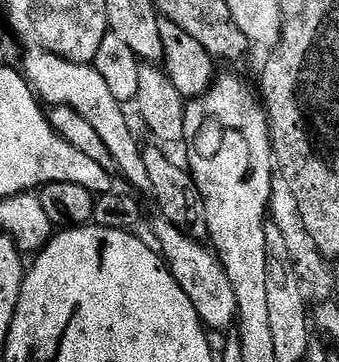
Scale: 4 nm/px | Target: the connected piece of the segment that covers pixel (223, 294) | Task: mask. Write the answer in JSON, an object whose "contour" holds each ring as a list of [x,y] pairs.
{"contour":[[[162,217],[156,218],[153,225],[158,248],[164,259],[164,264],[177,281],[178,286],[188,295],[190,303],[197,311],[198,317],[210,330],[225,329],[234,326],[238,313],[236,311],[236,295],[232,284],[225,275],[224,267],[218,259],[218,254],[212,248],[197,243],[184,230],[169,223]]]}

